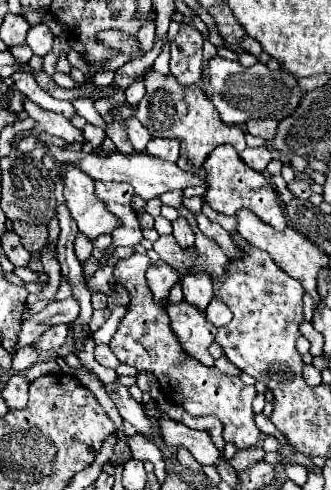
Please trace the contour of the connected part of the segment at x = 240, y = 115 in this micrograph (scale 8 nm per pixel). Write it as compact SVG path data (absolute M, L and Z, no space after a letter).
M210 58L202 76L202 84L198 86L208 94L220 114L220 120L226 124L244 124L250 118L282 120L296 110L296 104L302 96L302 90L292 74L272 72L260 62L252 68L244 68L240 62L232 62L226 58Z

